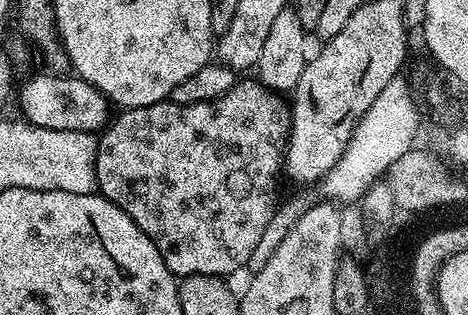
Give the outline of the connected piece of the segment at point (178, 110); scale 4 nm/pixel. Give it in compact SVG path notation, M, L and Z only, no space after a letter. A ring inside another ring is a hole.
M252 79L252 81L238 80L227 92L211 101L177 105L170 99L166 99L147 107L126 109L118 114L118 117L116 114L97 137L95 175L101 196L118 205L127 215L131 215L131 219L145 232L147 239L155 243L159 255L163 255L163 263L167 263L169 270L178 279L183 277L225 279L228 278L228 273L237 273L241 268L246 268L255 247L259 247L259 239L263 239L263 231L267 231L267 223L271 223L279 204L277 180L283 177L285 149L289 145L289 128L293 126L290 102L280 92L269 89L257 79Z

